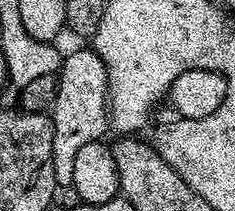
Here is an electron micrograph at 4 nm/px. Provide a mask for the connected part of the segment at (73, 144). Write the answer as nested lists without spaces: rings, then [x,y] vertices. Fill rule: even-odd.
[[[92,48],[73,50],[61,66],[57,78],[57,95],[51,107],[53,119],[53,143],[51,160],[55,164],[55,180],[58,187],[69,188],[73,185],[71,171],[79,148],[92,142],[102,141],[105,129],[110,129],[109,121],[109,77],[103,60]]]

